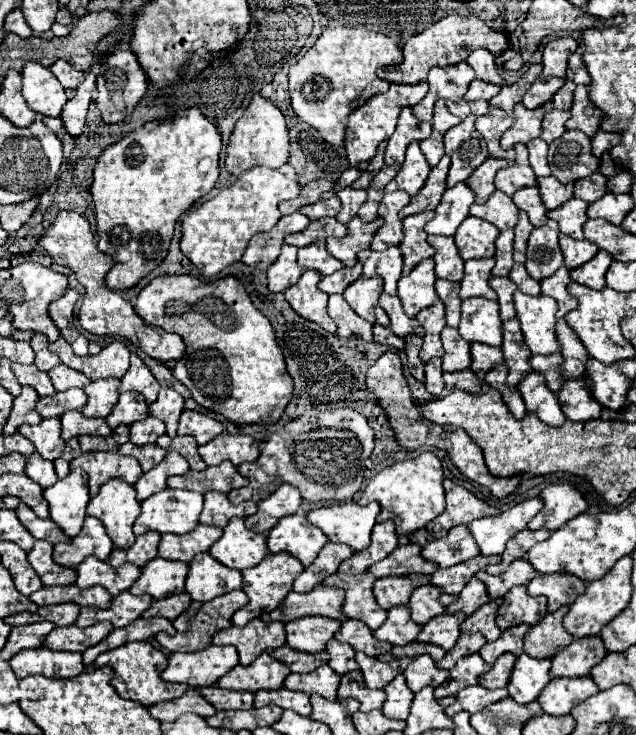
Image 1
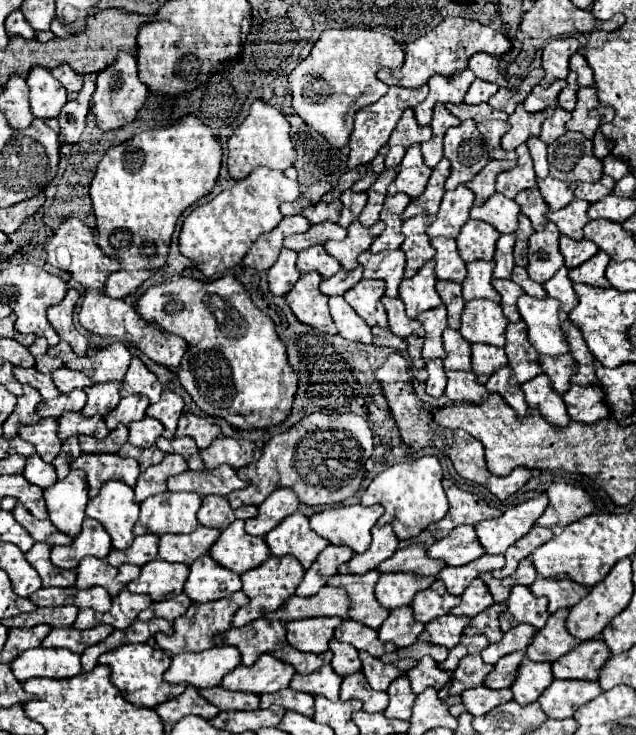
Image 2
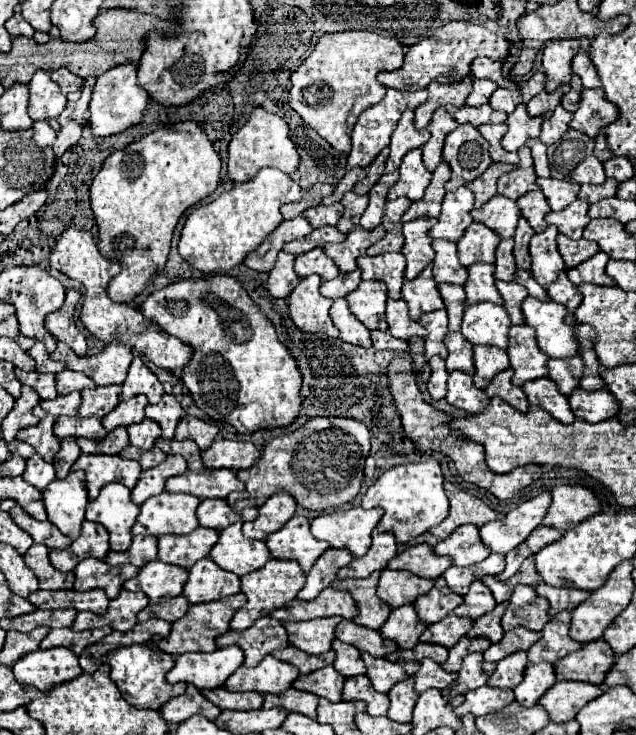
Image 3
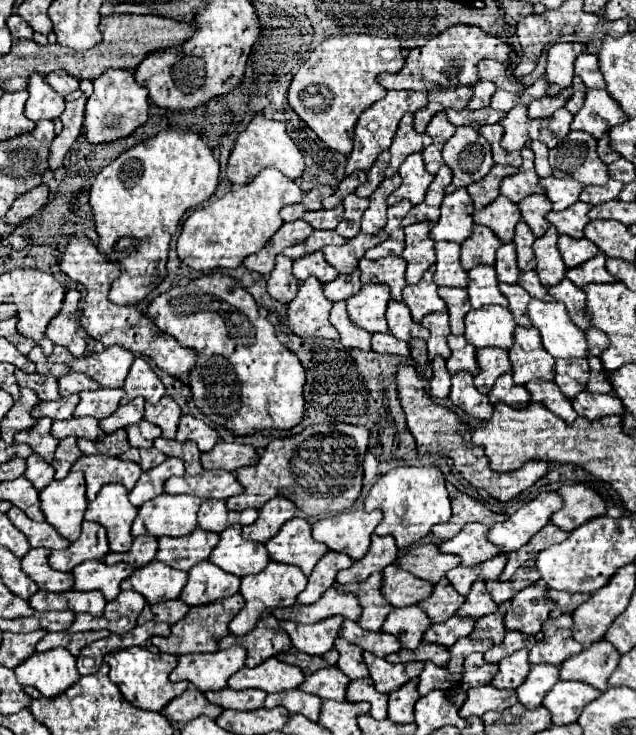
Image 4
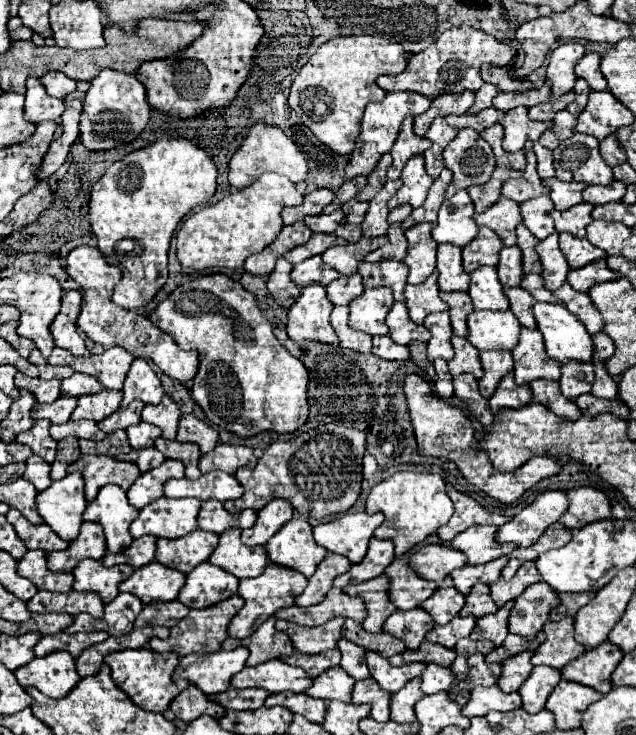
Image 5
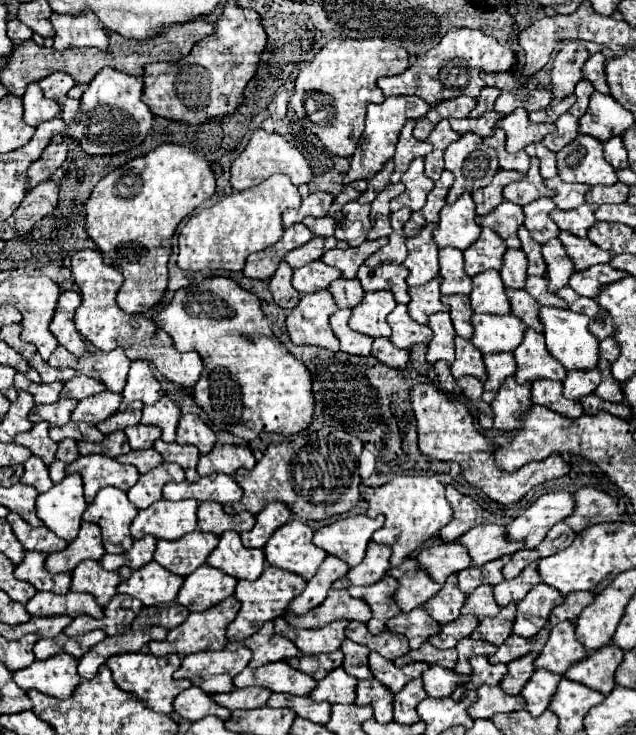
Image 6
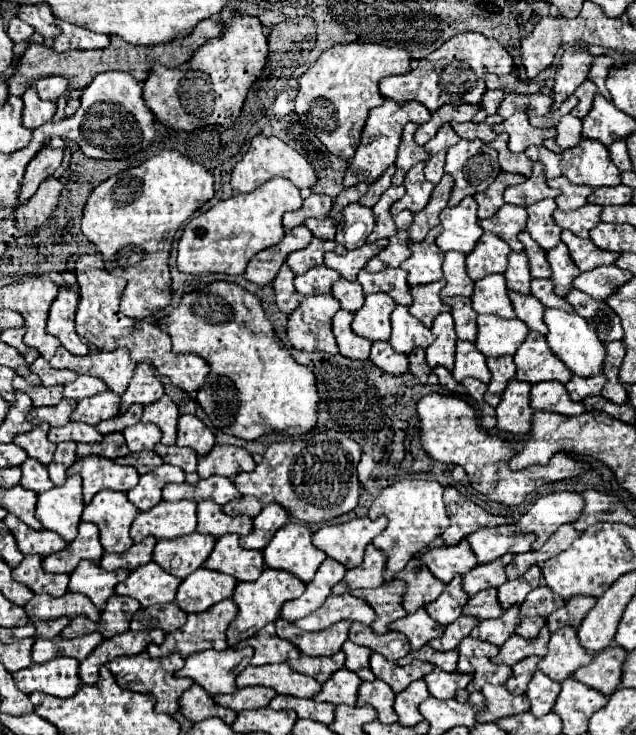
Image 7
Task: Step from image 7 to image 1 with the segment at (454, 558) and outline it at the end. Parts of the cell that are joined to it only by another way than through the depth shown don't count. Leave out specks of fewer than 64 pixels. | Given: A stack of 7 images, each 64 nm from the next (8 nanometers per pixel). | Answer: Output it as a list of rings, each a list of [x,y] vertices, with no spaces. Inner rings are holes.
[[[406,544],[406,546],[398,546],[392,554],[388,554],[384,560],[376,562],[368,572],[372,572],[376,578],[382,576],[402,576],[402,574],[412,574],[412,572],[420,572],[420,574],[432,574],[436,572],[436,564],[428,562],[422,558],[422,546],[420,544]]]

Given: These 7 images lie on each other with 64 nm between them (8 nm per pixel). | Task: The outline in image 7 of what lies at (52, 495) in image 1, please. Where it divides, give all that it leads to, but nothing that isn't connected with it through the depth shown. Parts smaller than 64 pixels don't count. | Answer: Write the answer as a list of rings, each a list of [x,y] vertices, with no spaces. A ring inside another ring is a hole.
[[[76,474],[70,476],[64,486],[56,486],[38,494],[36,518],[46,530],[60,534],[66,542],[76,538],[82,510],[82,480]]]

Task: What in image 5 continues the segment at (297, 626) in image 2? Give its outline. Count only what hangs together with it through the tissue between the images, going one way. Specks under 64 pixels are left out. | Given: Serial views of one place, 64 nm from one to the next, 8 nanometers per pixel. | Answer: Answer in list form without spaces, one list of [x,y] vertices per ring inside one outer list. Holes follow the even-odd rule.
[[[332,618],[322,626],[304,628],[286,620],[276,620],[276,628],[292,640],[294,648],[302,654],[320,654],[326,650],[336,648],[336,642],[342,638],[342,626],[344,618]]]

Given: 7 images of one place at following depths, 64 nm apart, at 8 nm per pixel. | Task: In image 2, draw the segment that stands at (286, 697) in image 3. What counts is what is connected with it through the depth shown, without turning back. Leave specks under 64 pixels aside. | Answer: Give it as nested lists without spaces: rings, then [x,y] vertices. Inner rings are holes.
[[[292,688],[280,690],[276,694],[262,694],[260,696],[260,708],[270,708],[272,704],[284,706],[286,710],[300,712],[304,716],[314,716],[314,696],[306,692],[296,692]]]

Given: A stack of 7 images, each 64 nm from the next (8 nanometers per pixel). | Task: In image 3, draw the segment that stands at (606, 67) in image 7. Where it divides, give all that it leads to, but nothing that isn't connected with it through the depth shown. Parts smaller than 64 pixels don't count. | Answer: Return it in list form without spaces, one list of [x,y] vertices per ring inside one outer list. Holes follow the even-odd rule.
[[[578,52],[572,62],[574,74],[582,78],[584,88],[600,88],[600,76],[596,76],[596,66],[592,66],[590,56],[586,52]]]

